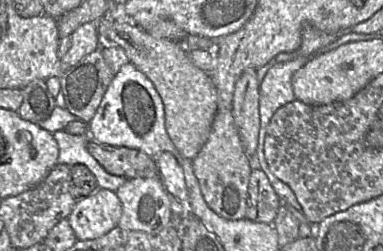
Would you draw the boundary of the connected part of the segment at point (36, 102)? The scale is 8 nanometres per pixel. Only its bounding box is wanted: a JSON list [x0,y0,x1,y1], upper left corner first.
[17,79,56,124]

